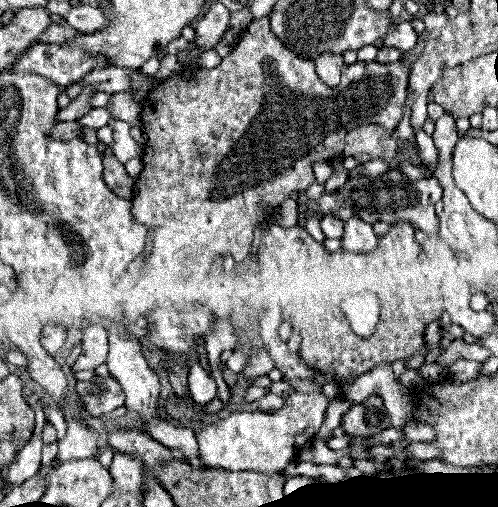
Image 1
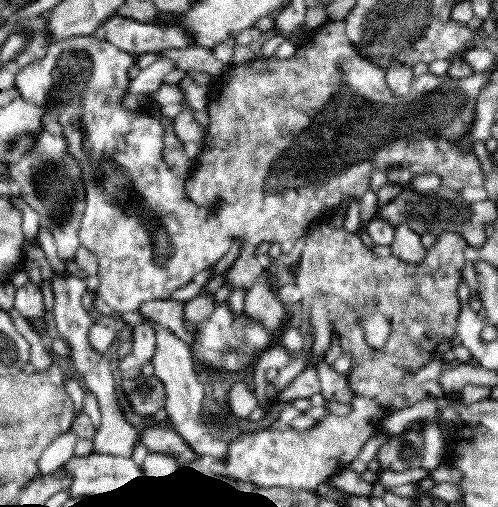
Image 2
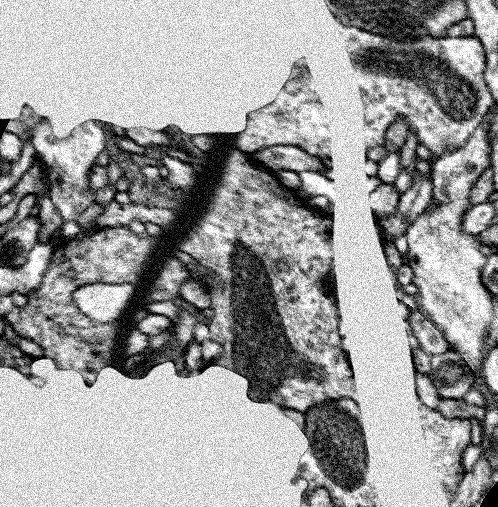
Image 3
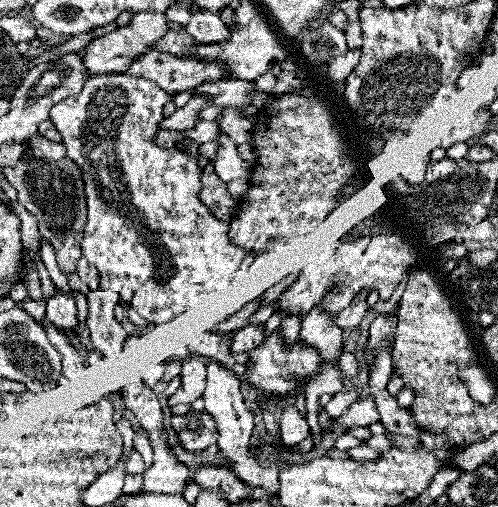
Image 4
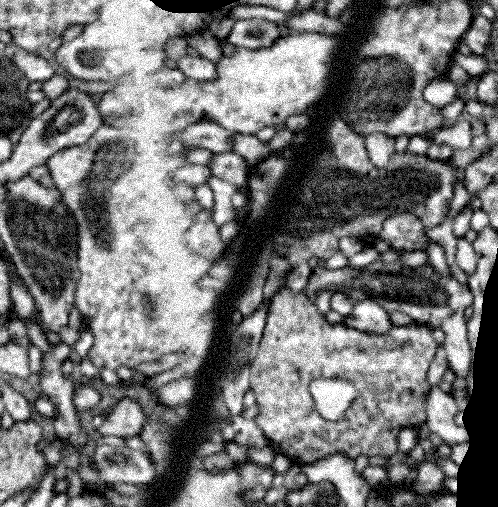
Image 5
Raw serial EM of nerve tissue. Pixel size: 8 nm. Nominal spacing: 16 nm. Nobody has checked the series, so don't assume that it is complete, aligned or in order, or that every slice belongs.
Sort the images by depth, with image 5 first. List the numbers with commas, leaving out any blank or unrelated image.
5, 3, 1, 4, 2

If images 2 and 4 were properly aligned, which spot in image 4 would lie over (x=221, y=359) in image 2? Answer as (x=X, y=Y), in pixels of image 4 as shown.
(x=271, y=386)

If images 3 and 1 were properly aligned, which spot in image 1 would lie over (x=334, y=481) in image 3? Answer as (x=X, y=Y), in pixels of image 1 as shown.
(x=353, y=0)

